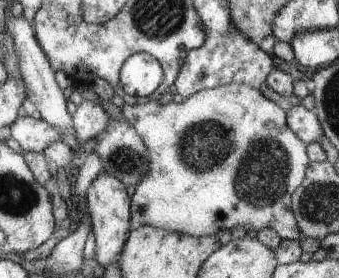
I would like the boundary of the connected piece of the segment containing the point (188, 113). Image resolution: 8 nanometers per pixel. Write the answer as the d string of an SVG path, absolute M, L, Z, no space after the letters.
M232 83L197 92L181 104L127 101L121 111L126 122L143 138L150 156L148 175L132 189L134 230L149 226L193 237L213 237L220 230L231 231L238 226L251 234L268 227L282 240L297 240L305 253L321 248L319 241L301 235L292 212L293 194L304 183L311 164L307 146L285 122L285 110L267 100L259 90Z

